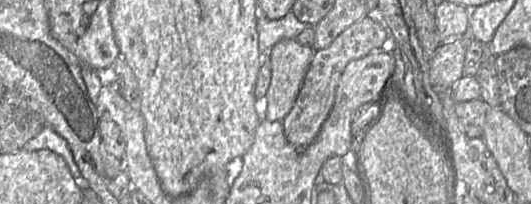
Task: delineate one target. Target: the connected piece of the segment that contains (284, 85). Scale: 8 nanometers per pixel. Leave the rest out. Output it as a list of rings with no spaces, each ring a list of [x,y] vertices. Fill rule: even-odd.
[[[283,39],[272,48],[269,60],[272,77],[266,93],[266,112],[264,117],[269,121],[282,121],[295,104],[306,73],[314,58],[313,47],[301,45],[297,39]]]

